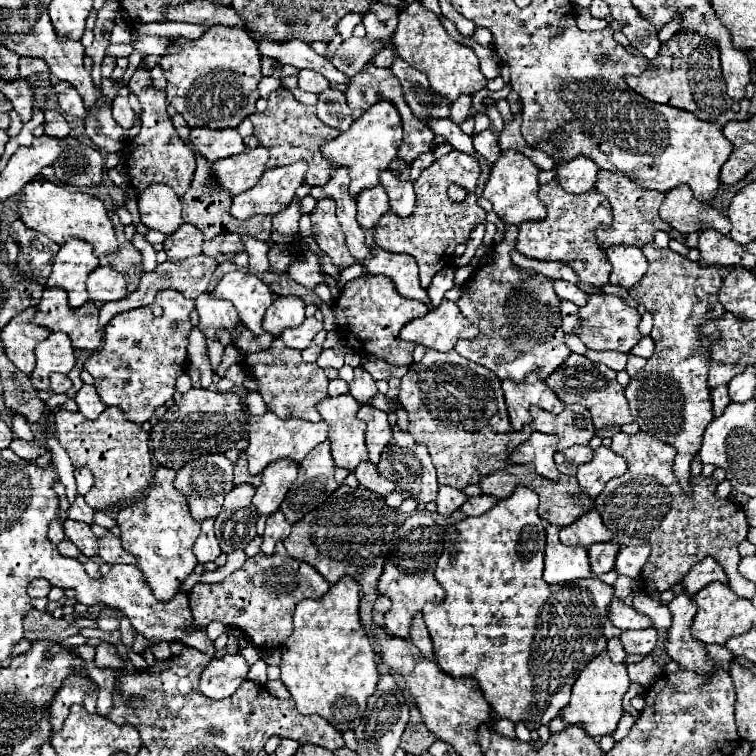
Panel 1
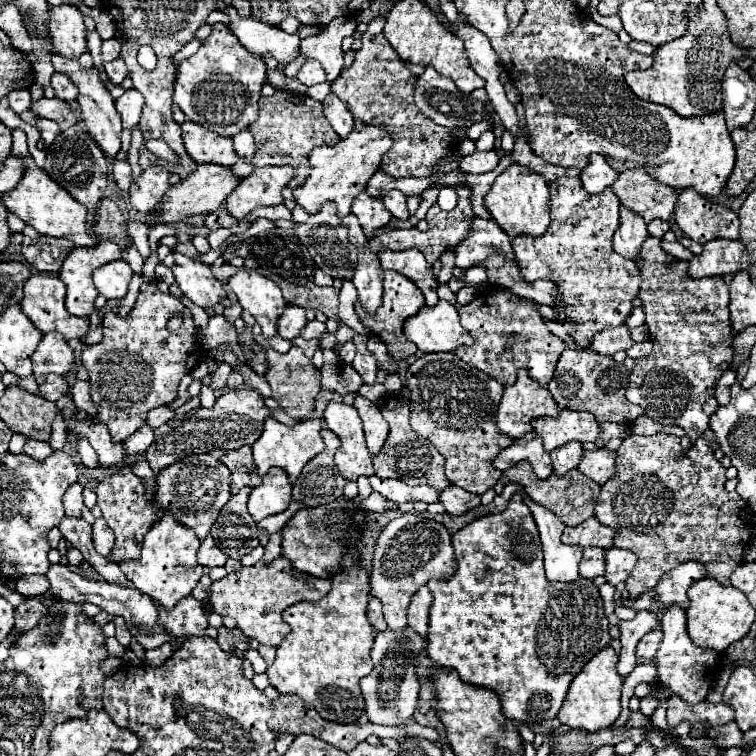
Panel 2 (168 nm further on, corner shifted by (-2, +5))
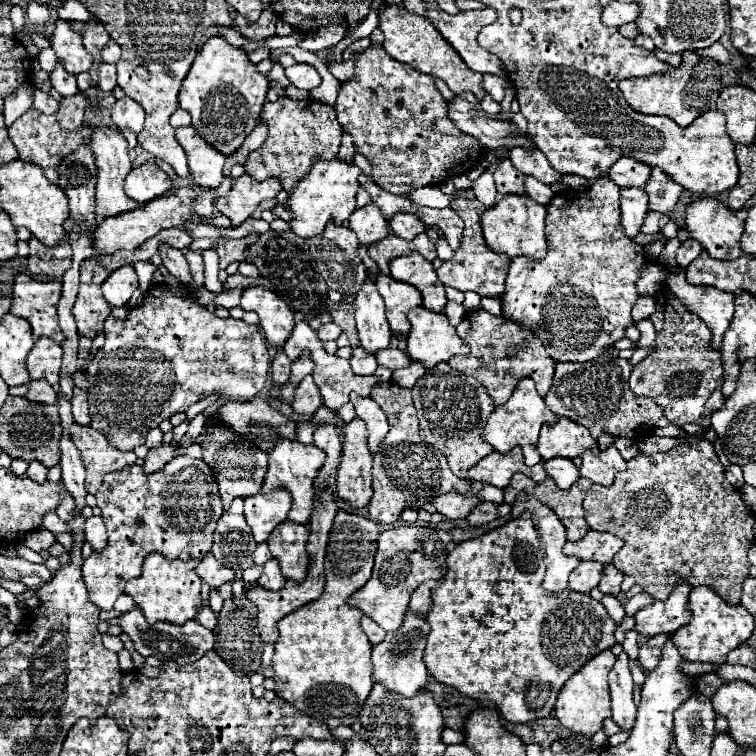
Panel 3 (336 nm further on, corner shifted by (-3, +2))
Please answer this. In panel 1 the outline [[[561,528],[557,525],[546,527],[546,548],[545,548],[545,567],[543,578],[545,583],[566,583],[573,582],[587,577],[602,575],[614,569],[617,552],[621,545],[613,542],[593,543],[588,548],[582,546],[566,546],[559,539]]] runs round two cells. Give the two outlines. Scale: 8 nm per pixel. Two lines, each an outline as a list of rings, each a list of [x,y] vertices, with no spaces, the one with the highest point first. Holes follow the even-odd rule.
[[[557,525],[546,527],[545,567],[543,578],[545,583],[566,583],[593,576],[589,563],[588,550],[582,546],[566,546],[559,539],[561,528]]]
[[[600,542],[593,543],[588,546],[588,556],[593,576],[608,573],[614,569],[617,552],[620,550],[621,545],[613,542]]]

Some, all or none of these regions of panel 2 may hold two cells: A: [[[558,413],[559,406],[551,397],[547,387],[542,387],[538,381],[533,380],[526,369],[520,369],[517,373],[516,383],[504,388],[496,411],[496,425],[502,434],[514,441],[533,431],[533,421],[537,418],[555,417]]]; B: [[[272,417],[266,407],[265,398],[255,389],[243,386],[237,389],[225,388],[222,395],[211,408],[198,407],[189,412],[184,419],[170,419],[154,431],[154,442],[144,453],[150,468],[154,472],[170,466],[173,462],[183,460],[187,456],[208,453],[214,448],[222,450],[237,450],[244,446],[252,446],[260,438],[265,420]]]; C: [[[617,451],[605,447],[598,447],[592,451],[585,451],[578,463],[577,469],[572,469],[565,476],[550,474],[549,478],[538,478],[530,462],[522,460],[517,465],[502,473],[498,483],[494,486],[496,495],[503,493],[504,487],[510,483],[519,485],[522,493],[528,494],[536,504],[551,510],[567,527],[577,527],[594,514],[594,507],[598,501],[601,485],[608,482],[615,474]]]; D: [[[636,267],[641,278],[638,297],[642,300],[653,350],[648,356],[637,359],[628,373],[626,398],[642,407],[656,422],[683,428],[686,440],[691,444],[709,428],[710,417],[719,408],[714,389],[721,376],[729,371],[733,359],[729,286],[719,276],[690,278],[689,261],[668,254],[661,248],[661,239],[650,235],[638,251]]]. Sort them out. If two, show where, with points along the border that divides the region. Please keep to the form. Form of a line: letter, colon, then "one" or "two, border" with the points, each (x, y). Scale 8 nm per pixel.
A: one
B: one
C: two, border (576, 469), (588, 477), (600, 485)
D: one

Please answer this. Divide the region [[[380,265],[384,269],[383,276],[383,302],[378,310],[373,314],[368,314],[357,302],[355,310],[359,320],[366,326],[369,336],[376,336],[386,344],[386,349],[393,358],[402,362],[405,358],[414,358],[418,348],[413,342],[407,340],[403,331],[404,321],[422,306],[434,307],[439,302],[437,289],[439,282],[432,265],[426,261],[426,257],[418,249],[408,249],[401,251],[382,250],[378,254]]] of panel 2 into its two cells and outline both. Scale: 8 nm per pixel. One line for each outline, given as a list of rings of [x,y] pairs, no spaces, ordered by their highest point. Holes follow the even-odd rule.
[[[418,249],[401,251],[382,250],[378,254],[384,271],[395,271],[414,282],[425,297],[425,306],[434,307],[439,302],[439,282],[432,265]]]
[[[385,271],[383,276],[383,302],[378,310],[373,315],[368,314],[358,302],[355,305],[355,310],[358,318],[360,318],[359,320],[362,321],[361,323],[366,326],[368,335],[380,338],[386,344],[386,349],[392,357],[404,362],[405,358],[414,358],[416,350],[418,350],[413,342],[407,340],[404,334],[404,321],[418,313],[418,310],[422,309],[424,305],[425,297],[414,282],[402,274],[395,273],[395,271]]]

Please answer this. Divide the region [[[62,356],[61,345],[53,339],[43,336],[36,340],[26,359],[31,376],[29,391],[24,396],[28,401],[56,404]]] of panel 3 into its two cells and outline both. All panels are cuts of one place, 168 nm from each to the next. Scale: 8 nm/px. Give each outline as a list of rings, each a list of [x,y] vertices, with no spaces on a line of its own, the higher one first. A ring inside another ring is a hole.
[[[47,336],[36,340],[27,355],[26,365],[31,380],[46,380],[54,388],[60,381],[63,350],[59,343]]]
[[[31,380],[29,391],[27,391],[28,401],[35,401],[43,404],[56,404],[57,388],[51,386],[46,380]]]

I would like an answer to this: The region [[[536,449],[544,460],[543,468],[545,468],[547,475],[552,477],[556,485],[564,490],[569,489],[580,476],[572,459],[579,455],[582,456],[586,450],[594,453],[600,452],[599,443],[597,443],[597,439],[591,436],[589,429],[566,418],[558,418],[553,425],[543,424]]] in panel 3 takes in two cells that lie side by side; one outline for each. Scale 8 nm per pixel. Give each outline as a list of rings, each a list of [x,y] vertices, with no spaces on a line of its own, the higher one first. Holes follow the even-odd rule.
[[[558,418],[553,425],[543,424],[536,449],[544,461],[553,457],[574,459],[586,450],[600,452],[599,443],[589,429],[566,418]]]
[[[553,457],[544,461],[543,468],[549,477],[552,477],[559,488],[567,490],[573,482],[579,479],[579,470],[572,459]]]

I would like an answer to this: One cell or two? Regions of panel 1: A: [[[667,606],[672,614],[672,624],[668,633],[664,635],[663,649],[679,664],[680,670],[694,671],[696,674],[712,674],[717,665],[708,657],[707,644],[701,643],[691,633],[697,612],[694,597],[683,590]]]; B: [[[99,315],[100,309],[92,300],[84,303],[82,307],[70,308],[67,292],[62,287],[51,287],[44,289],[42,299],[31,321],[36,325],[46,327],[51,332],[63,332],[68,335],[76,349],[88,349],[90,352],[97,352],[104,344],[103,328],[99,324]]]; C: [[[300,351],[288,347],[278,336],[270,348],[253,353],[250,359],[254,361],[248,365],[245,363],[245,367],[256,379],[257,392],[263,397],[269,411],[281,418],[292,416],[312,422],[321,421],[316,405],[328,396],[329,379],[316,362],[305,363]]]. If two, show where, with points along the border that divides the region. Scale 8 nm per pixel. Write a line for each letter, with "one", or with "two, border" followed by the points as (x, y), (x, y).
A: one
B: one
C: one

